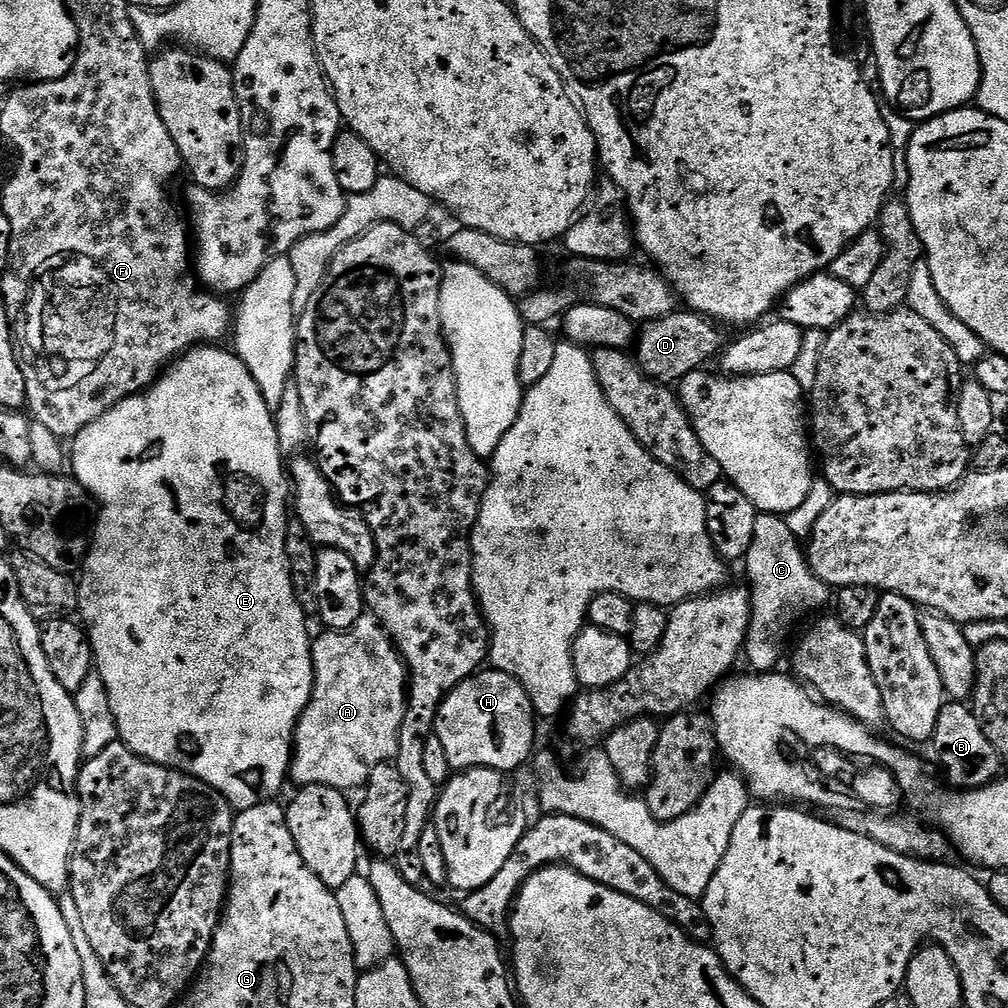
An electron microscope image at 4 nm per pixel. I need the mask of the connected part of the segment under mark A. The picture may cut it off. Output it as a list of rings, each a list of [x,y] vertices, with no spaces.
[[[374,615],[360,616],[358,622],[354,622],[354,626],[344,632],[324,630],[321,633],[320,637],[312,640],[314,686],[310,702],[296,724],[290,780],[291,783],[296,783],[296,786],[321,784],[341,790],[360,790],[367,785],[370,770],[374,770],[374,766],[395,761],[398,734],[404,708],[408,704],[410,677],[396,645],[388,636],[388,631]]]

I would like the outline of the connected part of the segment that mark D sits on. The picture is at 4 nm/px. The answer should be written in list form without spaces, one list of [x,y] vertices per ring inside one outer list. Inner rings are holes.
[[[677,310],[669,316],[649,320],[635,337],[634,359],[651,380],[659,380],[661,384],[669,386],[675,385],[692,372],[701,371],[707,365],[704,364],[707,360],[717,359],[718,353],[726,344],[720,328],[717,321],[691,310]]]

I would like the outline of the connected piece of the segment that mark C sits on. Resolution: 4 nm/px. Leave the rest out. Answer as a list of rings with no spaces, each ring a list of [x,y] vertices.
[[[759,513],[754,524],[754,539],[750,544],[750,550],[744,559],[749,595],[752,602],[751,622],[747,630],[747,638],[744,640],[744,656],[755,673],[773,671],[784,652],[780,640],[785,636],[788,628],[804,614],[831,601],[832,592],[829,585],[826,585],[812,572],[807,564],[807,555],[802,549],[797,536],[789,528],[787,519],[777,513]]]

